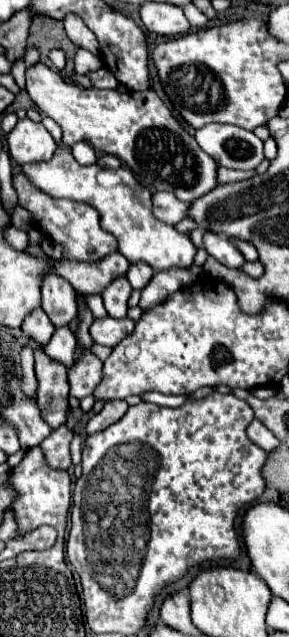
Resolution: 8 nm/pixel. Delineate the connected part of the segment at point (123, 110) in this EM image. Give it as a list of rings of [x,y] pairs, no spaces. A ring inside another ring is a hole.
[[[43,62],[31,66],[25,72],[31,100],[41,112],[53,118],[61,130],[61,144],[73,146],[79,140],[89,142],[101,154],[119,156],[137,176],[137,180],[155,190],[173,192],[183,202],[195,202],[217,186],[217,162],[201,148],[193,136],[173,118],[169,108],[153,90],[143,92],[117,92],[117,90],[85,90],[67,84],[55,70]]]

